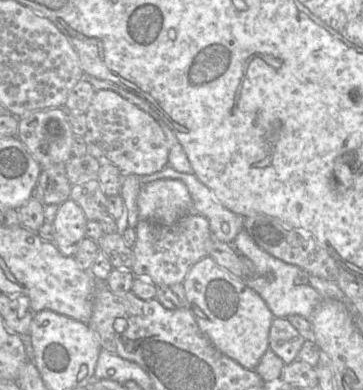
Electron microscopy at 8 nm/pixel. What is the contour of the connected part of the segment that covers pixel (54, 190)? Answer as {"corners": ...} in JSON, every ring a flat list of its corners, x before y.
{"corners":[[65,164,43,167,38,178,38,184,43,190,45,205,61,205,70,198,72,185,66,176]]}

